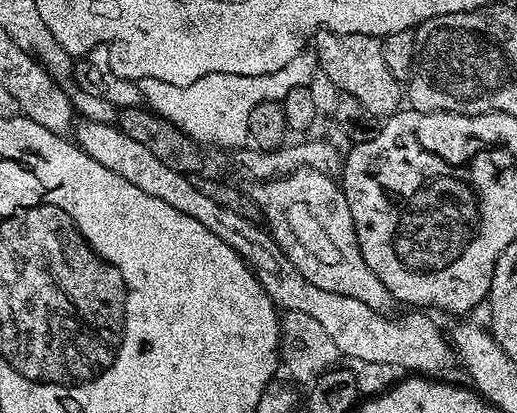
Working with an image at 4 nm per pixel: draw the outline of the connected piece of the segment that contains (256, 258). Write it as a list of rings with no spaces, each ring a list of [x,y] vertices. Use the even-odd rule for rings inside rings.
[[[85,118],[79,119],[72,129],[73,143],[84,149],[93,160],[100,162],[108,170],[120,174],[132,186],[140,186],[144,194],[152,194],[152,198],[160,198],[160,202],[168,202],[180,214],[188,214],[196,224],[205,226],[209,232],[216,234],[220,242],[232,246],[236,254],[252,270],[252,274],[260,282],[260,286],[272,298],[279,309],[286,312],[308,314],[336,342],[339,353],[343,357],[351,356],[362,364],[391,364],[400,366],[410,374],[438,374],[445,368],[456,364],[456,353],[444,332],[441,332],[427,313],[422,310],[410,310],[407,316],[399,320],[390,320],[389,315],[364,306],[356,298],[348,298],[344,294],[332,294],[332,290],[320,290],[313,282],[308,282],[292,262],[278,249],[278,243],[270,237],[269,231],[261,223],[240,218],[233,210],[224,210],[212,198],[207,198],[202,191],[196,190],[194,180],[185,172],[172,170],[172,166],[164,166],[148,146],[140,146],[133,138],[128,138],[118,129],[117,123],[105,124]]]

